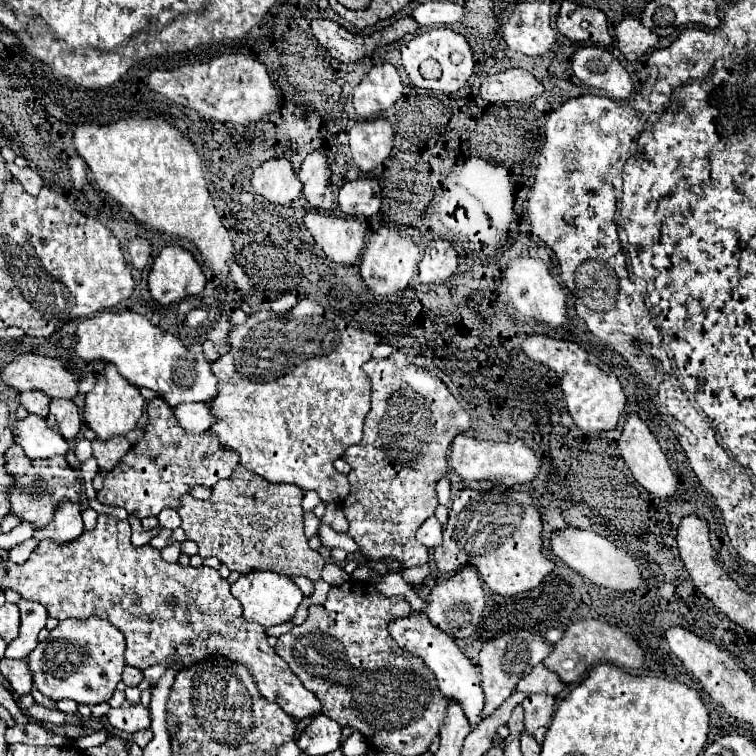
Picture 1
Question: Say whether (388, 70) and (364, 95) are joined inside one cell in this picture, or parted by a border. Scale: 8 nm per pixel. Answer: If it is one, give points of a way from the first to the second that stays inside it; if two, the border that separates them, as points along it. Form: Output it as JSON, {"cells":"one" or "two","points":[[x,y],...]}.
{"cells":"one","points":[[384,84]]}

